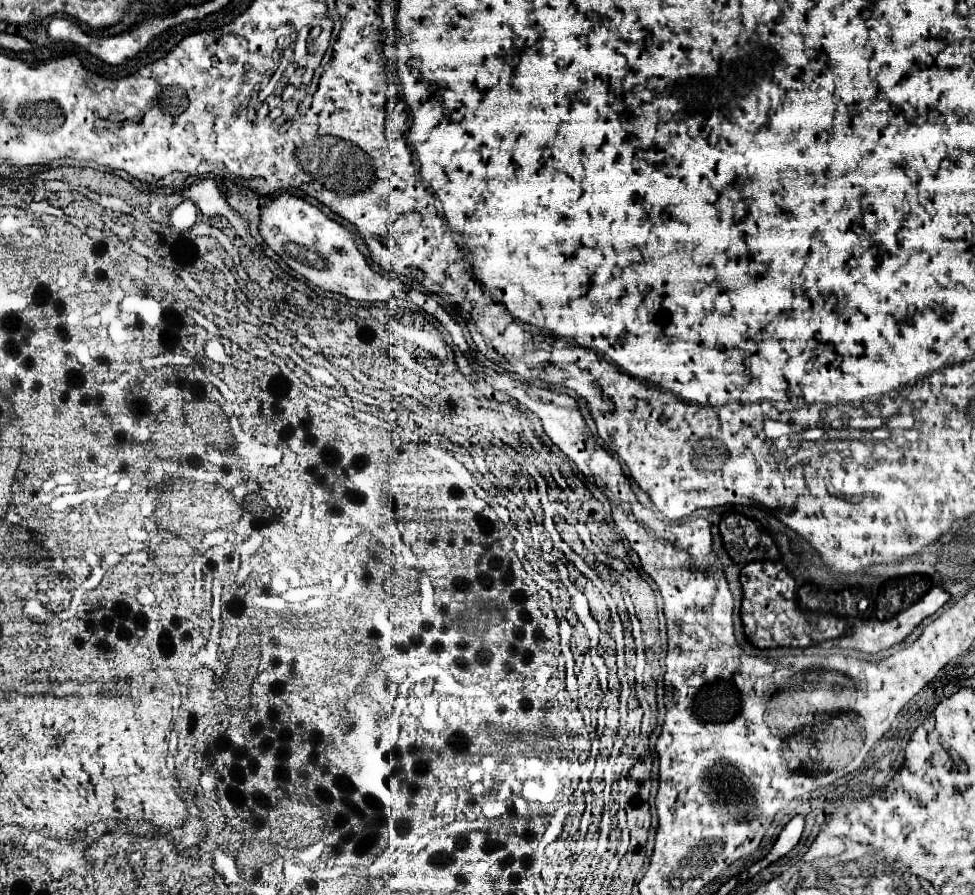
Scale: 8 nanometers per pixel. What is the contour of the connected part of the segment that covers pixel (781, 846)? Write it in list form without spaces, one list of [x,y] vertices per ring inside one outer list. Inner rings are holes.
[[[797,815],[797,817],[793,817],[785,827],[783,827],[783,831],[781,831],[781,835],[779,835],[779,839],[775,841],[775,845],[773,845],[773,849],[769,851],[769,855],[765,857],[765,859],[761,859],[759,863],[755,863],[755,865],[751,865],[747,871],[749,871],[749,877],[753,877],[753,875],[757,875],[763,867],[767,867],[767,865],[771,865],[773,861],[777,861],[777,859],[781,859],[781,857],[785,857],[797,843],[799,843],[799,839],[801,839],[801,833],[803,833],[803,825],[805,825],[805,819],[801,817],[801,815]]]

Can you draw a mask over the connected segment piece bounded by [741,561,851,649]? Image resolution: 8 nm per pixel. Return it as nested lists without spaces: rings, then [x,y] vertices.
[[[755,561],[745,565],[741,571],[741,585],[741,619],[745,625],[745,635],[755,647],[809,647],[839,639],[851,629],[845,619],[835,619],[835,615],[805,613],[803,609],[799,609],[795,599],[795,579],[779,561]]]

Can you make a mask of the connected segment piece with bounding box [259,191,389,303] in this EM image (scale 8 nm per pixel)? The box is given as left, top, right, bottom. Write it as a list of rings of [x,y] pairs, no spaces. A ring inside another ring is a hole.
[[[287,191],[273,197],[259,217],[259,235],[263,241],[299,275],[313,285],[345,295],[353,301],[387,301],[389,281],[375,273],[355,245],[355,237],[339,223],[329,219],[319,207]]]

